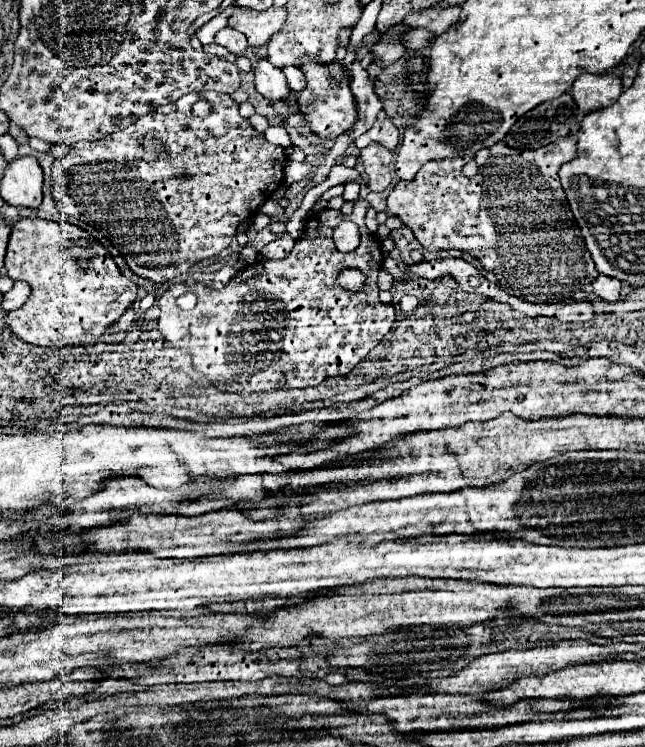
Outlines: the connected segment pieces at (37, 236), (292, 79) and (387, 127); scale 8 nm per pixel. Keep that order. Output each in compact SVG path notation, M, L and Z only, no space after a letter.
M20 218L12 226L4 272L14 280L28 282L32 288L32 294L26 300L26 304L18 310L8 312L4 316L4 324L6 328L12 330L14 336L36 346L64 348L64 346L90 344L110 324L114 324L122 316L122 312L130 308L132 302L136 300L136 284L122 274L122 270L116 266L108 250L96 238L92 238L86 230L68 222L60 224L60 222L42 220L42 218Z
M286 66L286 68L280 68L280 70L284 72L284 76L286 76L286 80L288 80L288 86L290 86L294 92L298 92L298 90L304 88L306 80L304 80L304 74L302 74L300 68L296 68L296 66Z
M380 110L374 126L368 132L364 132L360 138L356 138L356 146L364 148L364 146L368 146L372 142L380 142L380 144L386 144L386 148L394 150L398 146L398 140L400 140L398 128L388 120L386 112Z

